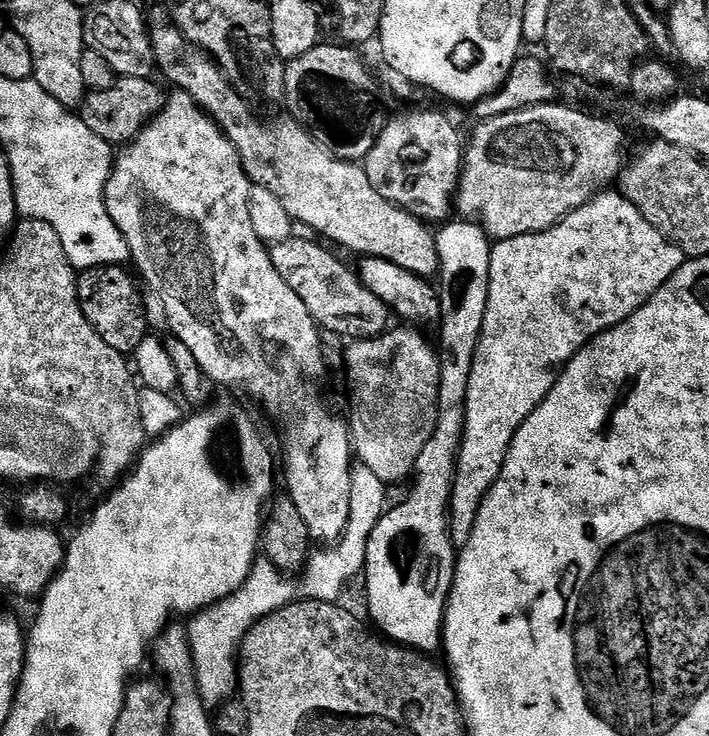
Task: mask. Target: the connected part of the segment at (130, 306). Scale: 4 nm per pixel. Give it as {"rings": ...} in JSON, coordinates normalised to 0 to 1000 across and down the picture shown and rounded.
{"rings":[[[166,359],[120,364],[109,374],[107,393],[116,427],[121,427],[121,438],[133,443],[144,465],[150,465],[150,470],[161,470],[161,476],[186,481],[190,480],[192,471],[212,455],[212,447],[206,432],[203,397],[193,376],[185,368],[181,371],[181,367],[179,363]]]}

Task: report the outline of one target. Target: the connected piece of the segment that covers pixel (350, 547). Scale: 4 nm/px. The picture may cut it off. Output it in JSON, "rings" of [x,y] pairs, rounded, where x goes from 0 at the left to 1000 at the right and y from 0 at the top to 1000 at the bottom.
{"rings":[[[504,629],[498,635],[494,655],[494,704],[488,720],[472,739],[456,747],[441,749],[436,754],[434,765],[429,768],[427,779],[419,787],[425,788],[419,793],[412,789],[416,787],[394,777],[379,761],[362,760],[347,791],[329,810],[309,815],[306,821],[298,821],[295,826],[275,833],[264,844],[262,857],[271,885],[271,898],[276,906],[276,931],[289,962],[307,963],[334,944],[336,882],[347,860],[371,837],[386,834],[406,821],[416,821],[420,815],[474,818],[481,814],[478,810],[484,807],[485,798],[501,783],[504,787],[512,779],[516,742],[522,736],[522,726],[528,726],[528,715],[533,715],[533,709],[542,701],[544,686],[549,683],[547,668],[549,664],[523,641],[522,633]]]}

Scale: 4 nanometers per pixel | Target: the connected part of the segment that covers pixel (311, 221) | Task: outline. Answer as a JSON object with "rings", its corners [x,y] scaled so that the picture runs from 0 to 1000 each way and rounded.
{"rings":[[[226,16],[212,22],[214,67],[223,98],[244,114],[244,121],[268,128],[276,143],[316,178],[319,188],[324,188],[339,212],[344,235],[360,254],[374,255],[389,265],[392,274],[403,280],[403,291],[409,291],[413,302],[437,307],[447,322],[470,326],[504,342],[504,349],[544,351],[567,361],[567,367],[578,367],[599,378],[619,371],[615,322],[599,300],[544,274],[544,269],[522,253],[522,242],[516,242],[506,221],[480,217],[465,209],[416,163],[399,160],[385,168],[371,168],[355,154],[357,143],[327,120],[303,82],[269,60],[241,26]]]}

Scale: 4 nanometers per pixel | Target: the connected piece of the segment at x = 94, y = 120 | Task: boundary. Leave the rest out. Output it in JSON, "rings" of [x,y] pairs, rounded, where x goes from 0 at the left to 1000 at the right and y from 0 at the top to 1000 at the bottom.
{"rings":[[[172,103],[155,117],[155,122],[126,124],[110,148],[113,163],[150,194],[159,198],[181,196],[231,148],[234,125],[217,110],[214,106]]]}

